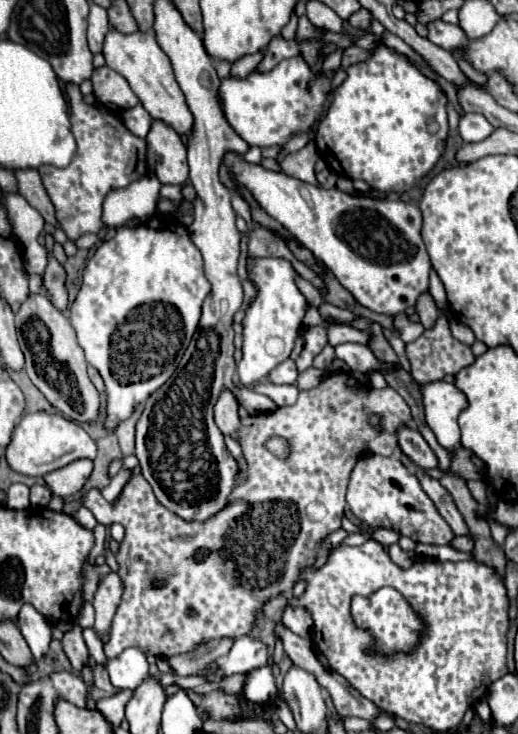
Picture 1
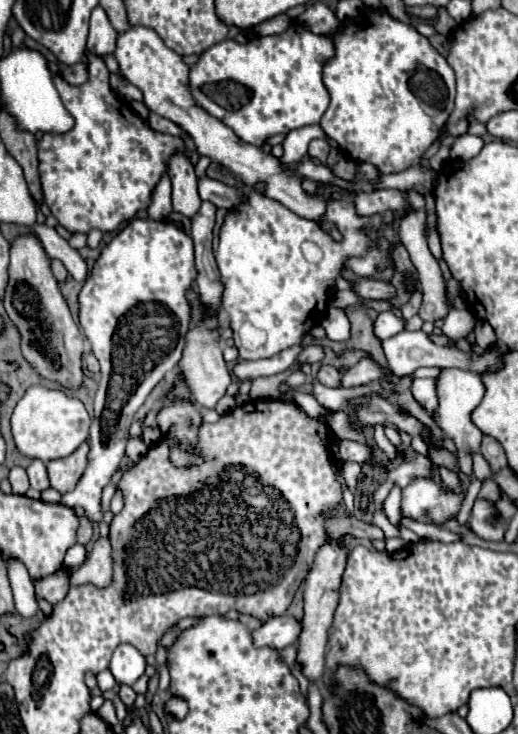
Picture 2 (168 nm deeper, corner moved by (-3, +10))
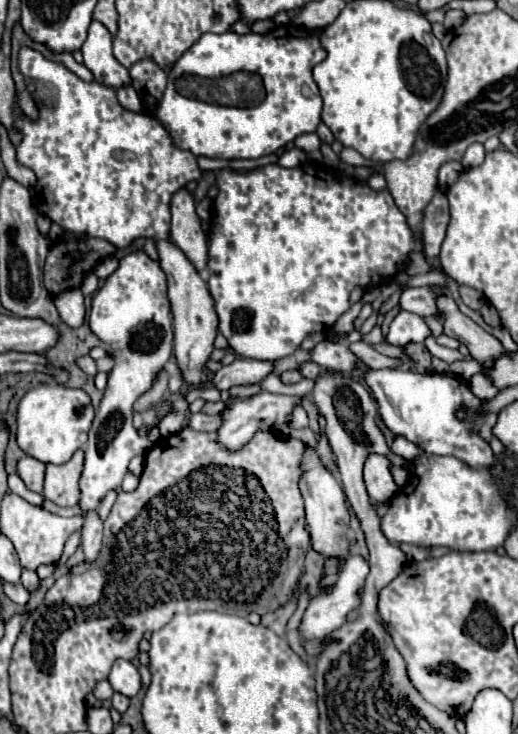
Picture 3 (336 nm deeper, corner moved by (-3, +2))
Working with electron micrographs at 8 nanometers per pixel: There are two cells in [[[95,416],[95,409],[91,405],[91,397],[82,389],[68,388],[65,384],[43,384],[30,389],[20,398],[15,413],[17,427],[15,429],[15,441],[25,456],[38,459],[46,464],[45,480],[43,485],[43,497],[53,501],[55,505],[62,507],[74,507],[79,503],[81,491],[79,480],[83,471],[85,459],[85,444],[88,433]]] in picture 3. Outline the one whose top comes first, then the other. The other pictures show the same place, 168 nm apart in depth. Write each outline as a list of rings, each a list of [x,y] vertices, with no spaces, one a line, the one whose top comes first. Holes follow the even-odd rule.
[[[59,383],[38,385],[27,391],[18,402],[15,413],[16,444],[25,456],[44,464],[62,465],[70,461],[78,449],[85,448],[94,416],[91,397],[84,390]]]
[[[78,449],[70,461],[62,465],[46,464],[43,497],[62,507],[74,507],[79,503],[79,480],[83,471],[85,451]]]

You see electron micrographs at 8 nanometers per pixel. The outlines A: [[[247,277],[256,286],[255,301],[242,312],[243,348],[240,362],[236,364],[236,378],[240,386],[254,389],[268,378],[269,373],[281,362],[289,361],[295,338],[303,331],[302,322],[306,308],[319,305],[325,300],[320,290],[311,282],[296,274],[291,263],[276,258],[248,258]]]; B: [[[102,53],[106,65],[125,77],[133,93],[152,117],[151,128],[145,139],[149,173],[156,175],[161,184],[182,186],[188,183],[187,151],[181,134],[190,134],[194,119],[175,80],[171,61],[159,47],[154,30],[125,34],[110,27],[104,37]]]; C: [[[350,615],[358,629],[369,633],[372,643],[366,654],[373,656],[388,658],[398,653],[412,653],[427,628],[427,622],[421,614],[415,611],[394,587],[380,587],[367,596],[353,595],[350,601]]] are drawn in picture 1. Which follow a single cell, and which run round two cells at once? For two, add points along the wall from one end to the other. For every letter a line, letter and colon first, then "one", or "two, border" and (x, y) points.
A: two, border (297, 274), (294, 278), (294, 283), (308, 304)
B: two, border (152, 119), (159, 118), (172, 126), (180, 134)
C: one

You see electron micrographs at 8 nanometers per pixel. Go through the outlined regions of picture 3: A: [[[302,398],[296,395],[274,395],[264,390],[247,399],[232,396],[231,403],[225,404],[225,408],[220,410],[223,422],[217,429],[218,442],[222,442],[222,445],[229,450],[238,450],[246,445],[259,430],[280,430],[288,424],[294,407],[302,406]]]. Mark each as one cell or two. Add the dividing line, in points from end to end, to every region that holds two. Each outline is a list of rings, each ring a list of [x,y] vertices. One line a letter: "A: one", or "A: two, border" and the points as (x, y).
A: one

